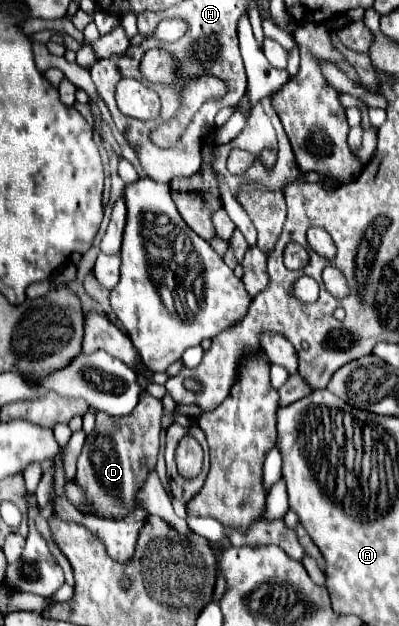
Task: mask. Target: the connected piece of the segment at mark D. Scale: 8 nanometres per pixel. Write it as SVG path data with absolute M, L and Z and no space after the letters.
M147 391L141 393L137 407L125 417L109 417L97 413L97 425L85 441L75 475L75 483L81 487L85 499L91 503L93 515L107 519L125 519L125 515L131 513L137 493L147 481L147 475L155 469L161 417L161 399L149 395Z

